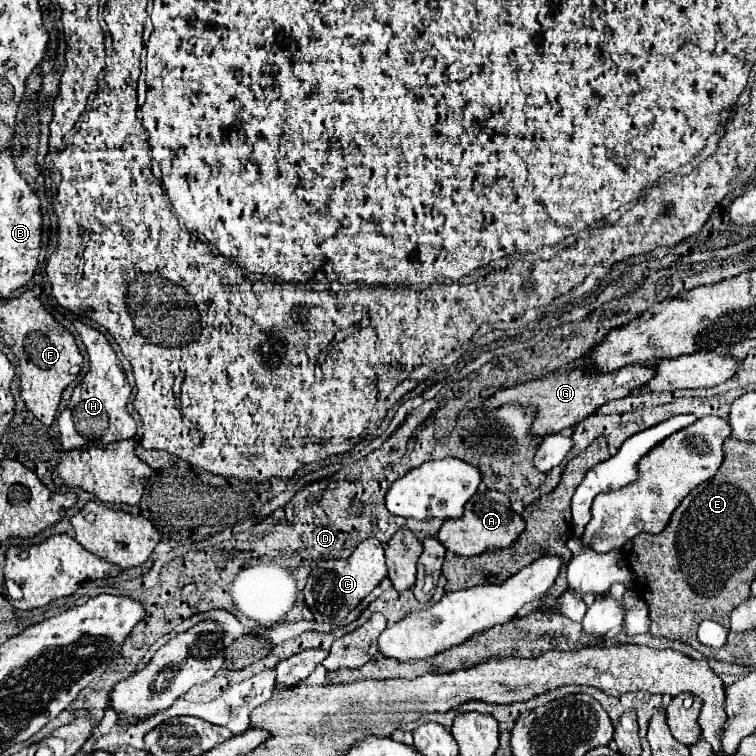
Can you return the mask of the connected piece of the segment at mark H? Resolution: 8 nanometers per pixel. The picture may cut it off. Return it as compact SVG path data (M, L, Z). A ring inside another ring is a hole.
M75 321L73 325L87 347L89 373L85 375L83 383L79 387L75 387L69 405L63 409L63 413L57 419L63 449L71 451L71 449L83 449L89 445L109 445L119 439L135 437L137 423L127 413L131 385L121 369L121 361L117 359L113 347L109 345L109 341L105 339L105 335L101 331L89 327L81 321ZM91 441L99 441L99 443L91 443Z

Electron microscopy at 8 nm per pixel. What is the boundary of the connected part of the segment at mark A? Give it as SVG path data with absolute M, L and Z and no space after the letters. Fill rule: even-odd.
M481 489L467 501L465 515L461 519L447 519L443 523L437 539L445 545L447 551L453 551L455 555L461 557L473 557L491 549L511 547L517 541L517 537L523 533L523 529L525 521L521 515L517 515L511 509L507 495L491 489Z

